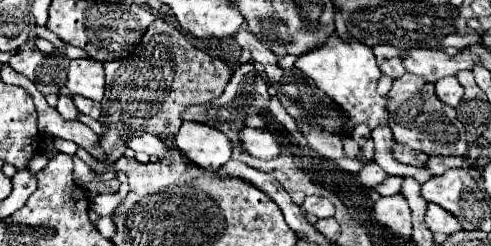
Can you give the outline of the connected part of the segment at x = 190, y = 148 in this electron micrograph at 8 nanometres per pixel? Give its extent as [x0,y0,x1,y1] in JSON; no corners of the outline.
[176,122,232,170]

